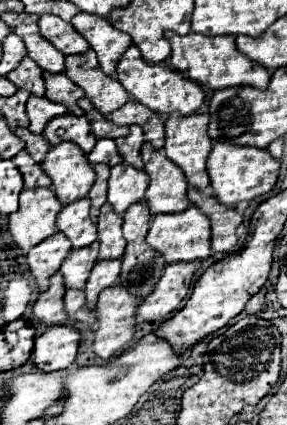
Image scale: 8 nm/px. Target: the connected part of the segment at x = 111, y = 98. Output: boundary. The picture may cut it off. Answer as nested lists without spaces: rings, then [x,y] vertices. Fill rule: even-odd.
[[[93,49],[81,55],[67,55],[65,75],[85,91],[87,99],[91,99],[95,109],[101,111],[103,115],[117,111],[129,99],[123,85],[101,71]]]

